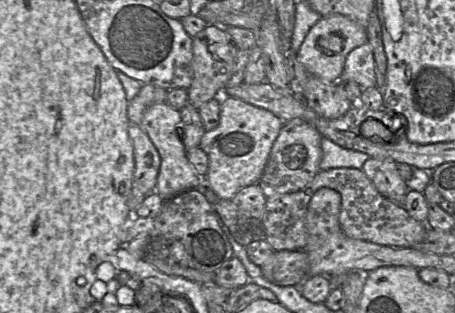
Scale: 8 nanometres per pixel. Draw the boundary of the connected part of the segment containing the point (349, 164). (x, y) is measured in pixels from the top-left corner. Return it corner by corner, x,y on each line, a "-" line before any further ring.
325,137
321,140
321,148
321,170
329,170
332,168
361,169
364,162
370,158
366,153
343,148

